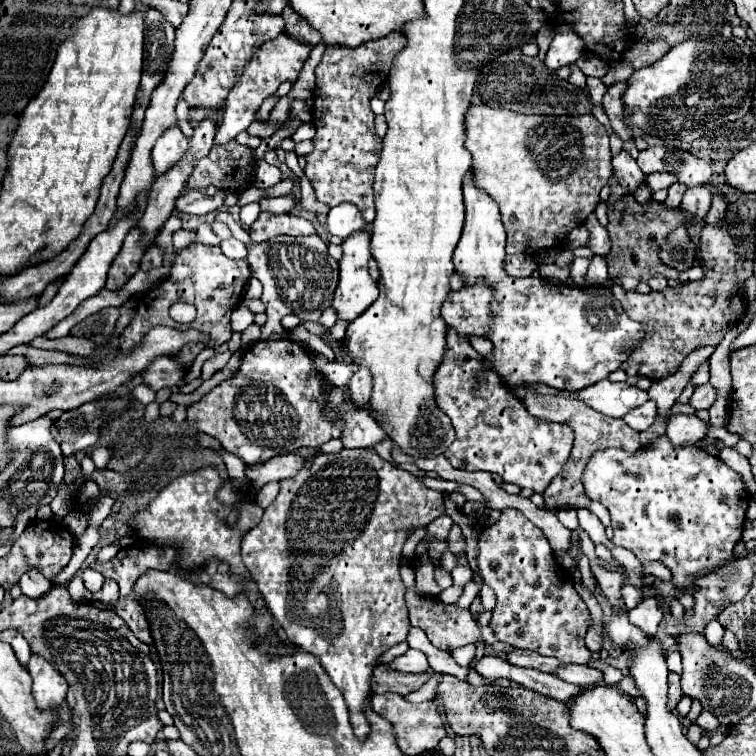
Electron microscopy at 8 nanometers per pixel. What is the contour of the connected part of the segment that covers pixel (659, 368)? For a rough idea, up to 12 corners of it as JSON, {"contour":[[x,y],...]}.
{"contour":[[716,226],[700,238],[702,280],[650,294],[608,282],[650,334],[622,368],[662,380],[742,318],[752,262]]}

